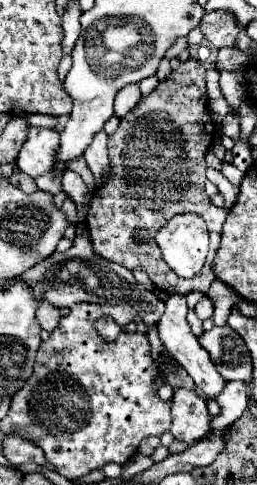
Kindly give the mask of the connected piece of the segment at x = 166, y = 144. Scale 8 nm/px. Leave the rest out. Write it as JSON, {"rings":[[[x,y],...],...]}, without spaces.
{"rings":[[[189,58],[187,62],[181,62],[177,70],[173,70],[159,86],[145,98],[139,100],[139,104],[119,122],[119,128],[115,134],[109,136],[107,148],[109,148],[109,162],[111,162],[111,174],[107,184],[95,190],[91,208],[87,212],[87,228],[91,232],[93,248],[99,256],[105,260],[117,262],[129,270],[141,266],[147,270],[151,282],[161,288],[165,294],[187,294],[191,290],[207,292],[211,282],[215,280],[215,274],[197,274],[195,278],[179,278],[163,258],[159,258],[159,246],[155,244],[155,234],[159,228],[171,220],[173,216],[183,213],[199,214],[209,230],[219,230],[219,242],[221,242],[221,226],[227,218],[227,210],[215,208],[205,194],[205,154],[209,152],[209,146],[213,142],[215,134],[215,122],[209,112],[209,96],[205,86],[205,68],[199,60]]]}

